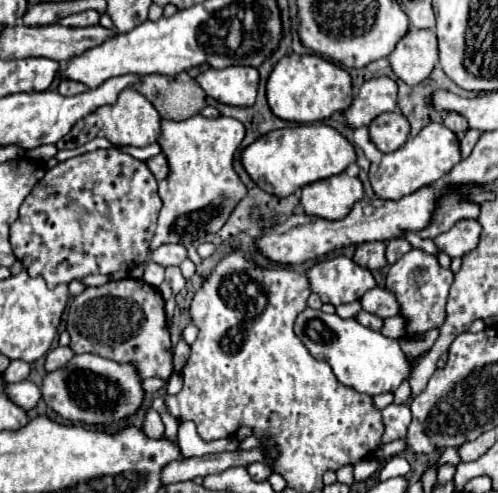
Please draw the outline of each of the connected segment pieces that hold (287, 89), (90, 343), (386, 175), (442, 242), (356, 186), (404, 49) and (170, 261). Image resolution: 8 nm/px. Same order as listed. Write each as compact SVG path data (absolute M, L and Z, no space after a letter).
M287 55L283 57L267 79L267 101L271 111L295 123L313 123L329 119L333 113L343 113L353 103L351 75L337 63L321 55Z
M121 279L121 281L109 281L101 287L87 287L81 295L73 297L67 311L67 333L71 335L69 347L75 353L99 353L107 359L113 359L117 363L131 363L141 379L147 377L159 377L167 381L173 373L173 361L171 361L171 341L169 341L169 329L165 325L165 303L161 293L147 285L141 279Z
M429 123L417 137L409 137L403 147L393 153L385 153L381 163L369 171L371 187L379 199L401 199L419 191L421 187L435 185L443 179L453 165L461 161L459 137L451 129L445 129L443 123Z
M457 221L449 231L437 235L433 241L439 251L447 253L449 257L463 257L465 253L473 251L479 243L481 225L477 221Z
M347 173L315 181L301 189L301 207L305 213L321 219L341 219L361 199L363 185L359 177L349 177Z
M411 29L389 55L391 67L407 85L419 85L439 63L437 35L433 29Z
M161 245L151 253L151 259L155 263L159 263L161 267L169 267L169 265L181 265L187 259L187 251L183 245Z

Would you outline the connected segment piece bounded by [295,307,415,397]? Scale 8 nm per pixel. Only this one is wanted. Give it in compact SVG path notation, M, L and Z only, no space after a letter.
M307 307L295 321L295 333L315 359L331 365L341 385L353 387L371 397L379 393L393 393L403 381L409 381L411 371L415 369L415 363L409 363L397 339L389 339L379 331L363 327L357 319L341 319Z

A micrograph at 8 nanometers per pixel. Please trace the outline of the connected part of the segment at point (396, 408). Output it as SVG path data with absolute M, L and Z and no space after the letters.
M387 405L383 411L383 425L385 425L385 433L383 433L383 443L395 441L395 439L403 439L407 425L411 421L411 411L407 405Z

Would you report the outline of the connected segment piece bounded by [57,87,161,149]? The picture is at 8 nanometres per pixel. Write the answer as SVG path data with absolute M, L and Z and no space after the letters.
M129 87L119 95L115 105L99 107L91 115L79 119L73 125L73 129L61 141L57 141L57 149L73 149L73 147L85 145L87 141L91 141L95 137L107 137L117 147L121 147L121 145L145 147L145 145L155 143L159 139L159 135L161 135L161 115L153 107L153 103L147 101L145 95L141 95L141 93L137 93L137 89Z

